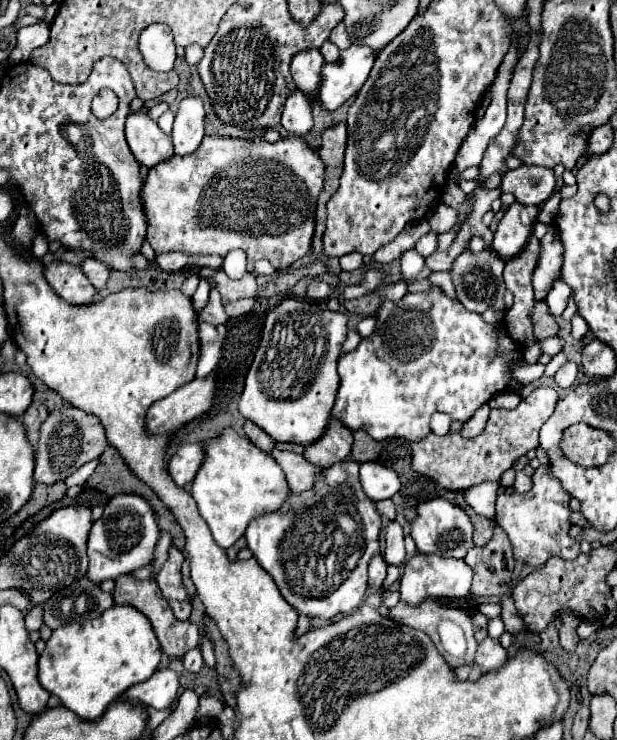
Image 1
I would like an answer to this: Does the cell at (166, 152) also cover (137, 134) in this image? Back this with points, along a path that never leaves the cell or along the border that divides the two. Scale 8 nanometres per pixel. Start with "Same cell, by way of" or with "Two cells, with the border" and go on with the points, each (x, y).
Same cell, by way of (158, 135)

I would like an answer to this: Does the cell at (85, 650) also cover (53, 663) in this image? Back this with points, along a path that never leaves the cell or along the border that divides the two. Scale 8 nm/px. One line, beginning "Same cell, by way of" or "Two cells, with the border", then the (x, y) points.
Same cell, by way of (69, 663)

